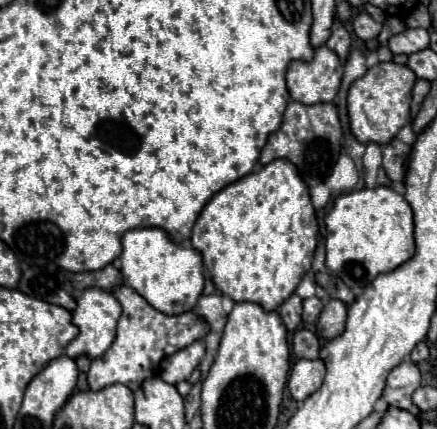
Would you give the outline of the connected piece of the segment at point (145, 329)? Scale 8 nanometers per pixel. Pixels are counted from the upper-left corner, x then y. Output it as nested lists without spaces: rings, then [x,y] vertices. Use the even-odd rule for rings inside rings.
[[[126,284],[114,288],[114,298],[118,298],[122,306],[122,316],[118,320],[116,338],[112,346],[100,358],[94,358],[90,364],[88,370],[90,390],[100,390],[116,382],[128,386],[130,390],[138,390],[138,386],[146,378],[156,376],[158,364],[164,356],[170,356],[196,340],[202,340],[210,332],[210,324],[196,312],[188,310],[186,314],[178,316],[162,314],[160,310],[154,310],[138,292],[134,292]]]

